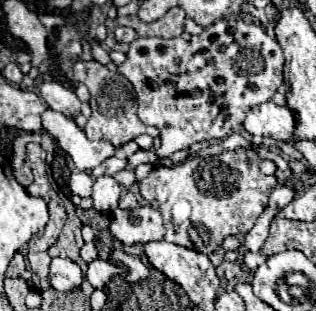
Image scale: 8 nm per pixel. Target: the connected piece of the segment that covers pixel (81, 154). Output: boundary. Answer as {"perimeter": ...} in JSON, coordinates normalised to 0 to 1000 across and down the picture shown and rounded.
{"perimeter":[[[146,350],[133,363],[133,408],[184,453],[184,466],[234,511],[234,531],[259,550],[297,543],[367,492],[367,473],[348,460],[278,453],[266,415],[253,415],[228,376],[209,376],[165,350]]]}

